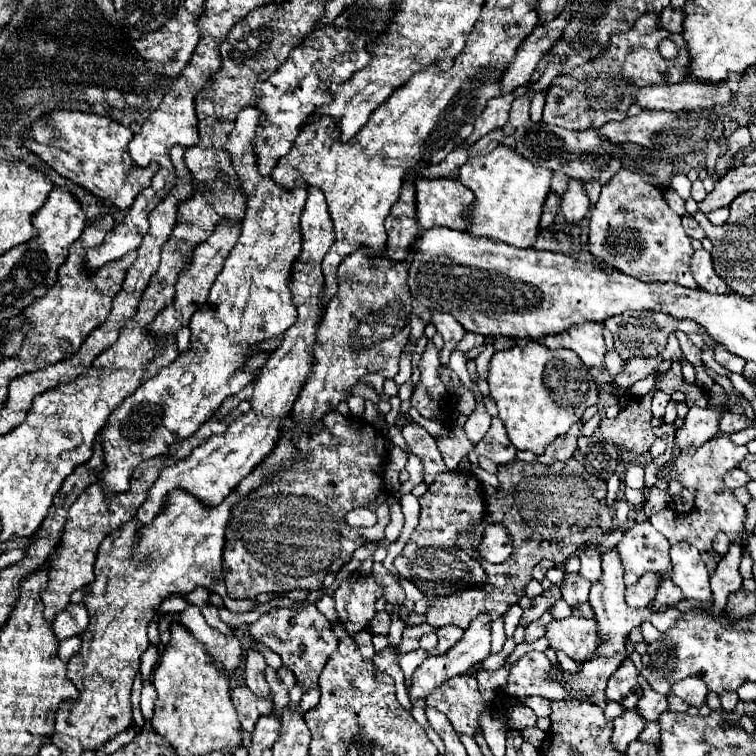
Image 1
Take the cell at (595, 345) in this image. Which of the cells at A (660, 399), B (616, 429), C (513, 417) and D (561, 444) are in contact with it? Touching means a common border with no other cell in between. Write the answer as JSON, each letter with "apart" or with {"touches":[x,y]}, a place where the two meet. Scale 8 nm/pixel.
{"A":"apart","B":"apart","C":{"touches":[570,350]},"D":"apart"}

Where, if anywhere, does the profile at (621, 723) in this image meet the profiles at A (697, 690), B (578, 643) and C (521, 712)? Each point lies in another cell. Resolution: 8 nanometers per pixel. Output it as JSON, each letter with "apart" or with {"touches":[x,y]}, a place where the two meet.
{"A":"apart","B":"apart","C":"apart"}

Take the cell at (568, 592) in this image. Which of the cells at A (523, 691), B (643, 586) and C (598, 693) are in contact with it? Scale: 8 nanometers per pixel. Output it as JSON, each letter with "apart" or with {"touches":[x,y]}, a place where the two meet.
{"A":"apart","B":"apart","C":{"touches":[588,593]}}

